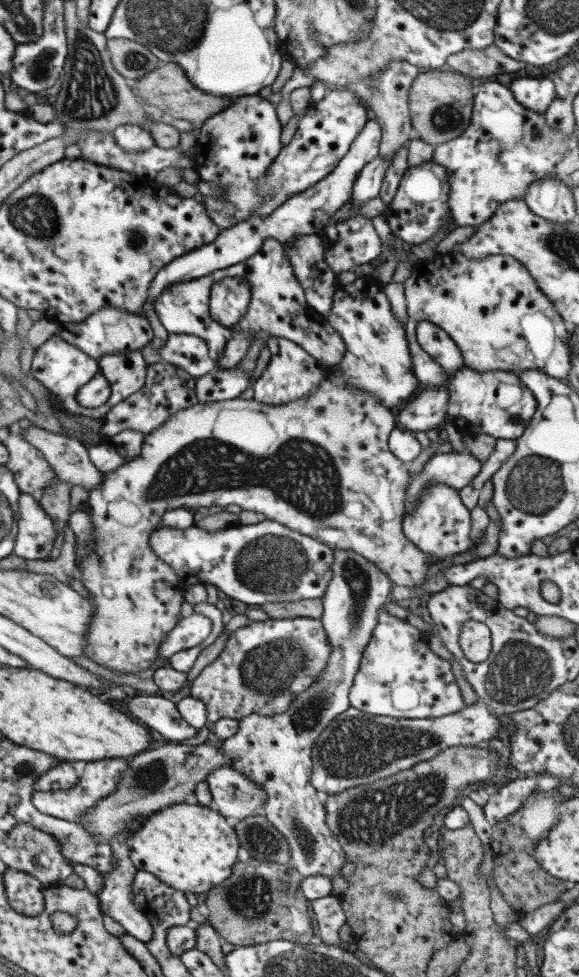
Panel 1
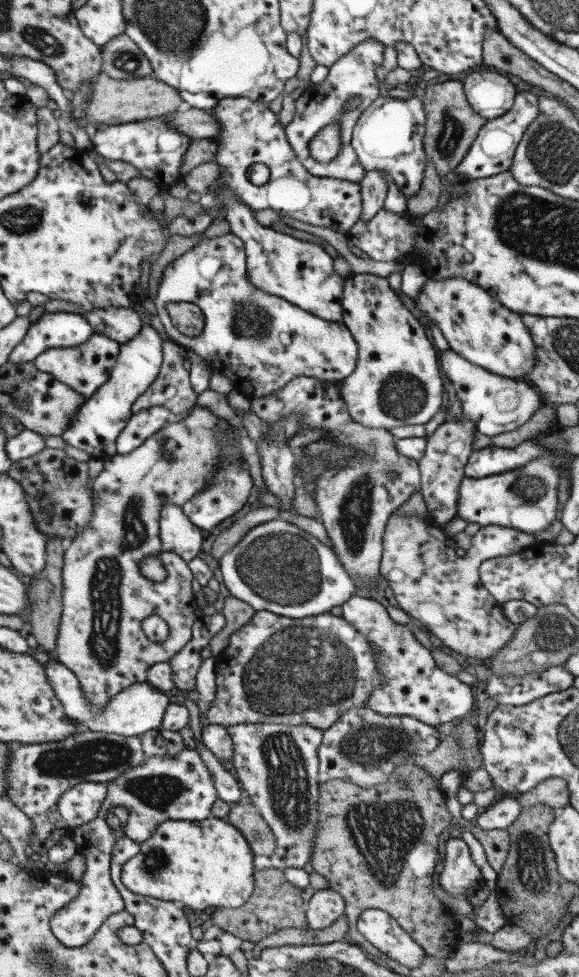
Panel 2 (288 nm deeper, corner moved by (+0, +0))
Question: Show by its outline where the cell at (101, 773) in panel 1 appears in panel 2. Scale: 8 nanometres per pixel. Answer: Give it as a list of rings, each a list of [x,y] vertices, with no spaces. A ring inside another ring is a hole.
[[[183,748],[177,754],[165,754],[165,756],[149,756],[145,762],[141,762],[135,768],[129,768],[127,772],[119,774],[113,780],[107,780],[107,794],[101,802],[99,814],[81,826],[69,826],[65,838],[73,842],[77,848],[77,854],[85,858],[85,872],[81,876],[81,892],[75,900],[65,904],[61,910],[53,914],[49,920],[49,928],[57,942],[63,946],[75,950],[85,946],[93,940],[97,930],[103,930],[107,924],[107,918],[119,914],[125,910],[125,902],[119,896],[119,890],[115,888],[109,872],[109,860],[111,850],[115,844],[113,832],[105,824],[105,812],[111,806],[125,806],[127,808],[127,824],[123,826],[123,834],[131,842],[145,842],[159,824],[167,820],[187,820],[187,822],[199,822],[211,816],[211,806],[217,800],[217,792],[213,788],[211,772],[203,762],[199,760],[195,750]]]

